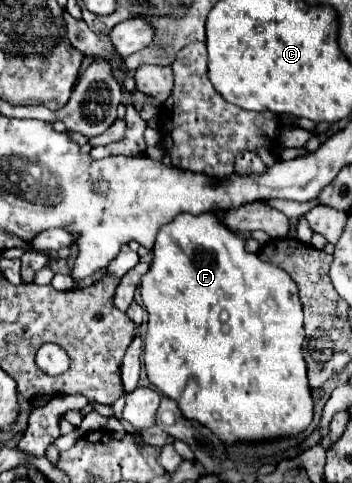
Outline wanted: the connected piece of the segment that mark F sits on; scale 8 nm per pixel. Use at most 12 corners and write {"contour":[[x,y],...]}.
{"contour":[[221,214],[161,226],[145,368],[223,442],[313,420],[303,310]]}

